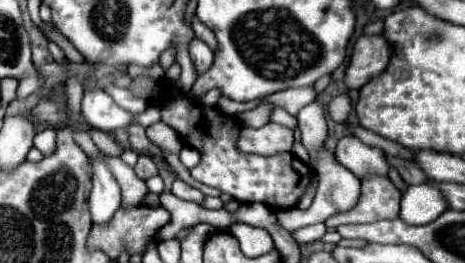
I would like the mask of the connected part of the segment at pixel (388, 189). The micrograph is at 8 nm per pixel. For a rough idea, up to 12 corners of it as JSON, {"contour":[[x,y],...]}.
{"contour":[[386,176],[362,180],[356,208],[326,226],[370,224],[400,214],[400,192]]}

